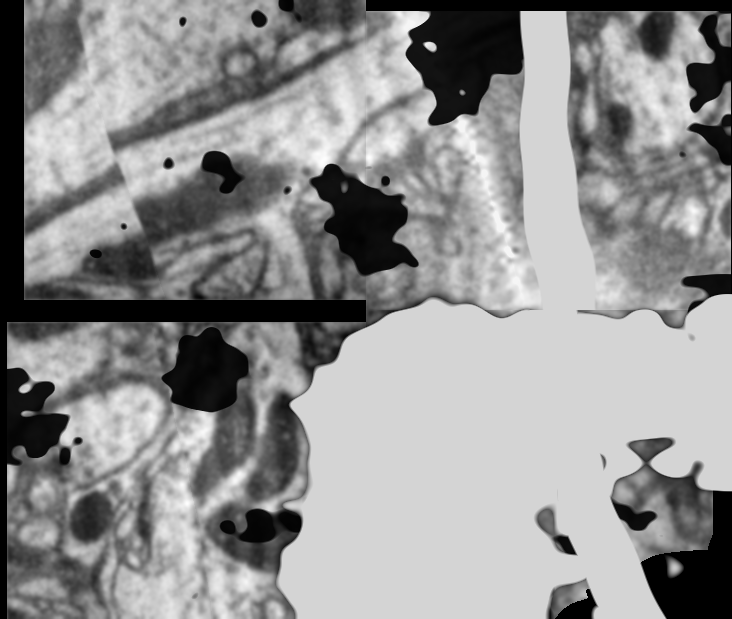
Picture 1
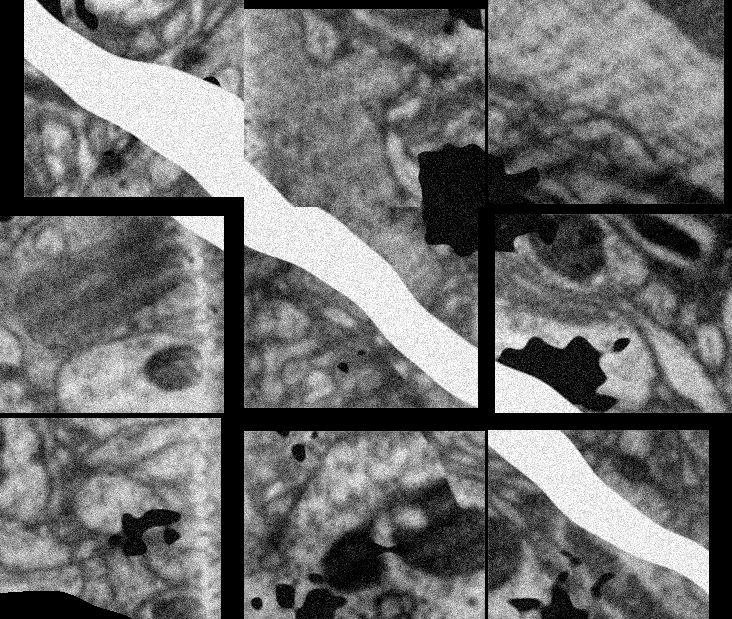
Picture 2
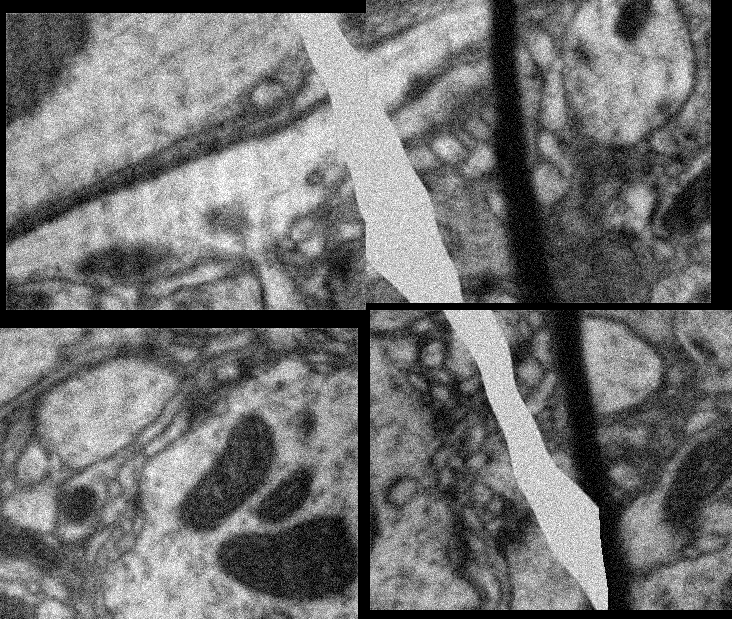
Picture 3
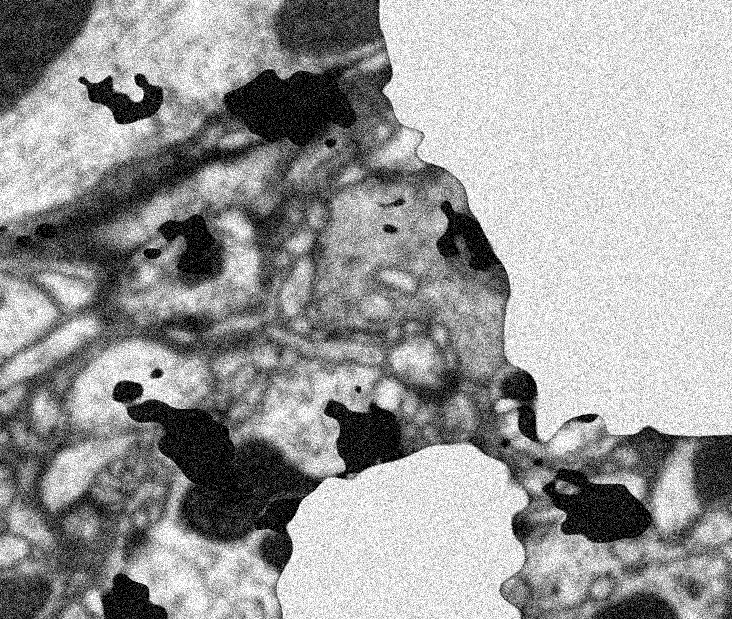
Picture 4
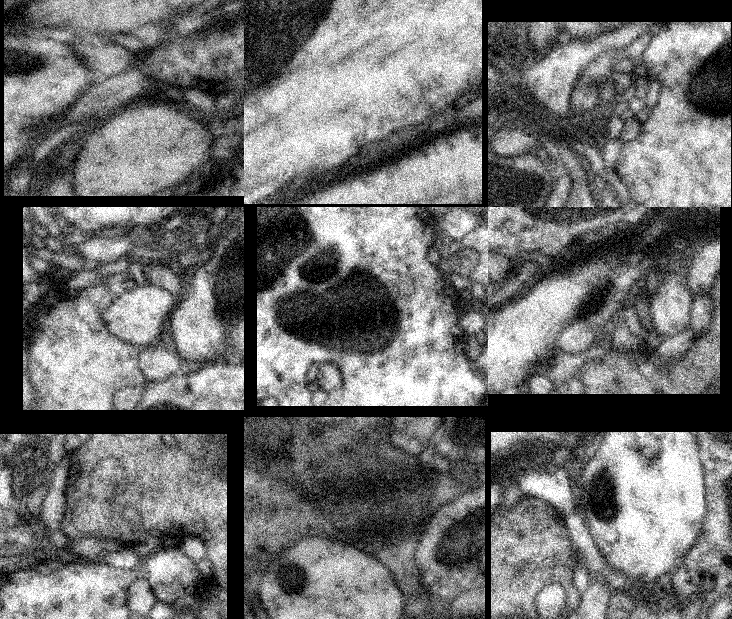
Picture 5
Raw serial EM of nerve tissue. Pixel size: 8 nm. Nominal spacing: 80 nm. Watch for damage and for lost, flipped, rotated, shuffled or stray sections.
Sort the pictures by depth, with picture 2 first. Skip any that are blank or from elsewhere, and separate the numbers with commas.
2, 4, 5, 3, 1

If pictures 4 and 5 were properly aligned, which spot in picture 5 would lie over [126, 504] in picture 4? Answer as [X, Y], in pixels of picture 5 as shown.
[625, 92]

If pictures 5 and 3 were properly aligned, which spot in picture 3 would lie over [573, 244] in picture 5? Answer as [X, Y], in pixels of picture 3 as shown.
[372, 37]

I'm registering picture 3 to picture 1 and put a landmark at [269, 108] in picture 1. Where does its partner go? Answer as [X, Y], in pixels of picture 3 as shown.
[282, 139]

